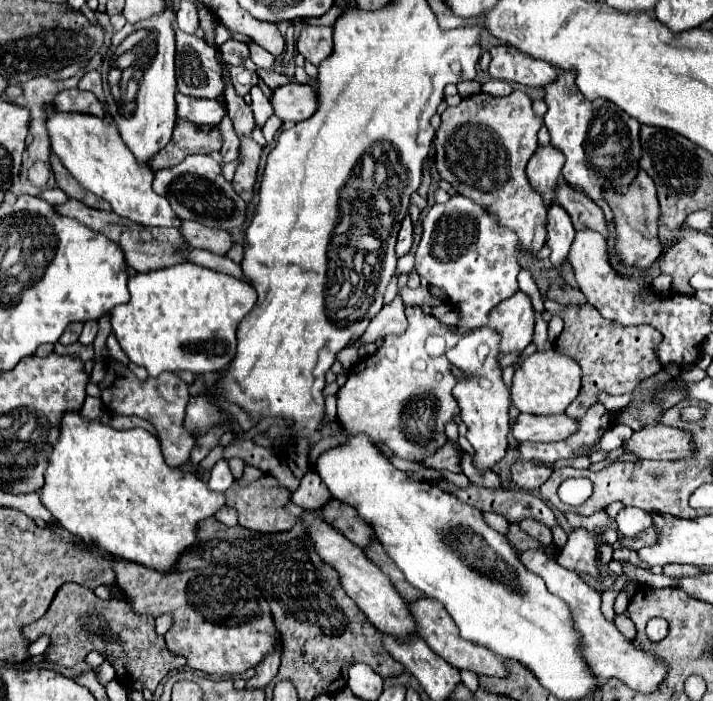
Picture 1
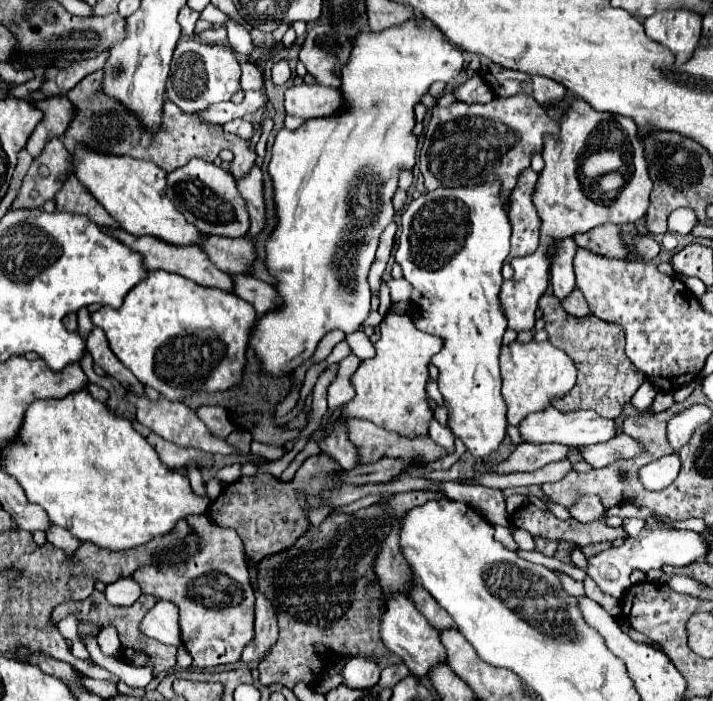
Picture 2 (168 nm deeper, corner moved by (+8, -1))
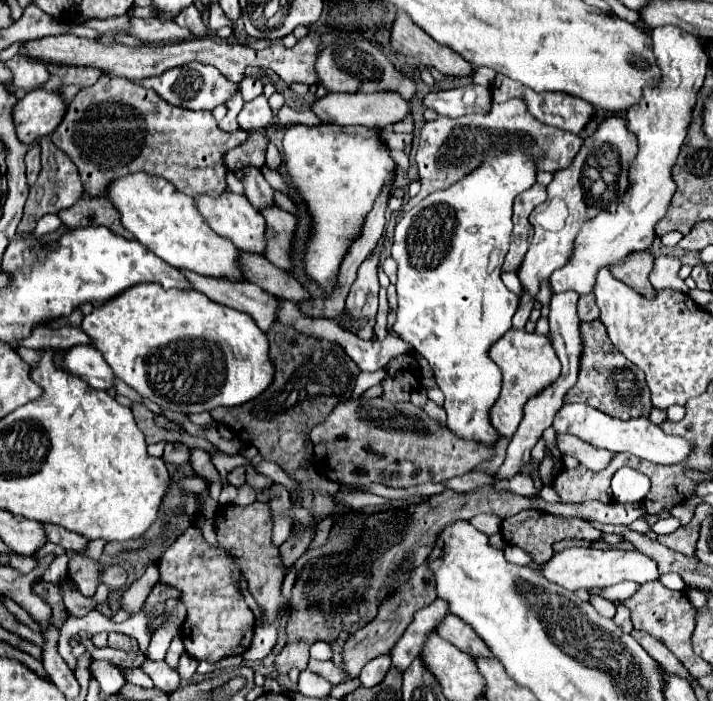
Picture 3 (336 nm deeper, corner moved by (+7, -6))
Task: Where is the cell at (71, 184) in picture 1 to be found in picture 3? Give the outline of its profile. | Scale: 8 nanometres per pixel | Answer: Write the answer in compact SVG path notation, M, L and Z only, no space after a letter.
M84 195L78 203L74 203L68 209L62 209L58 213L64 225L76 227L76 225L104 225L112 233L122 235L126 239L132 239L132 235L118 223L118 211L110 207L110 201L106 197L90 197Z

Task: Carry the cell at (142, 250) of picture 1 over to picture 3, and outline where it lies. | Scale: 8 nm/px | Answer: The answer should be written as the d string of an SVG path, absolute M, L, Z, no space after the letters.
M180 271L190 281L190 285L208 295L208 299L222 303L226 307L248 313L262 331L268 331L276 321L276 297L262 291L258 285L248 281L228 281L222 277L206 277L194 271Z

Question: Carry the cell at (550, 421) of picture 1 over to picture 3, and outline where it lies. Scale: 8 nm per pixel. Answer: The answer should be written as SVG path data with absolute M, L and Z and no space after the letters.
M562 405L558 415L554 417L552 429L558 435L574 435L594 447L602 447L602 449L610 449L610 451L628 451L636 457L648 459L652 463L660 463L660 465L674 465L680 463L682 459L686 459L686 455L690 455L692 445L688 441L684 441L682 437L672 437L662 433L654 423L650 423L650 419L646 417L638 417L638 419L628 419L628 421L620 421L614 419L590 405Z

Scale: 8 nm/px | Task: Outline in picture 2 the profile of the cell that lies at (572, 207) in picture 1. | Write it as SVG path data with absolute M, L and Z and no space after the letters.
M603 224L589 230L589 234L577 234L575 242L579 248L587 248L607 258L627 258L627 246L621 240L621 226L611 228L611 224Z

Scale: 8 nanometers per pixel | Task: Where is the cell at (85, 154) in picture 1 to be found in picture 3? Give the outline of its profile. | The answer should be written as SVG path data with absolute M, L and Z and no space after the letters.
M146 171L118 177L108 185L106 197L116 207L122 225L134 235L134 239L146 249L154 251L154 255L164 259L168 265L210 277L242 279L238 269L240 251L230 245L226 237L210 231L208 223L202 219L202 215L198 215L192 197L180 193L164 177L150 175Z

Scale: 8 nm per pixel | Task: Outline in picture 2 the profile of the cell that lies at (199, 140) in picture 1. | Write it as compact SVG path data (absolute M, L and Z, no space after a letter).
M99 70L85 76L73 90L67 92L67 98L75 108L75 118L61 138L67 150L75 150L79 144L83 144L85 148L99 150L101 154L151 160L159 164L163 170L171 172L185 166L191 158L203 158L205 162L213 162L221 148L229 148L234 155L230 172L236 180L246 175L249 168L253 168L257 154L251 150L251 140L243 140L235 134L229 134L221 126L213 126L211 122L201 122L201 118L197 118L195 114L185 114L179 106L175 106L169 100L165 102L165 116L159 130L143 130L141 122L137 122L137 118L133 118L133 114L129 114L129 110L125 110L121 102L103 94L101 74L103 72Z

